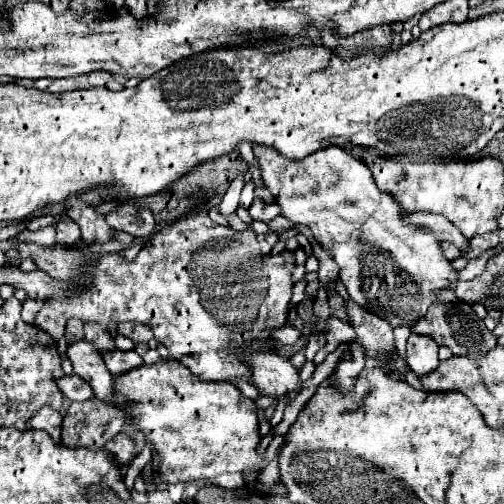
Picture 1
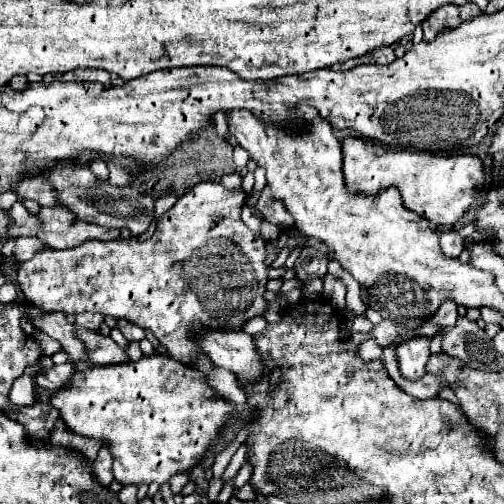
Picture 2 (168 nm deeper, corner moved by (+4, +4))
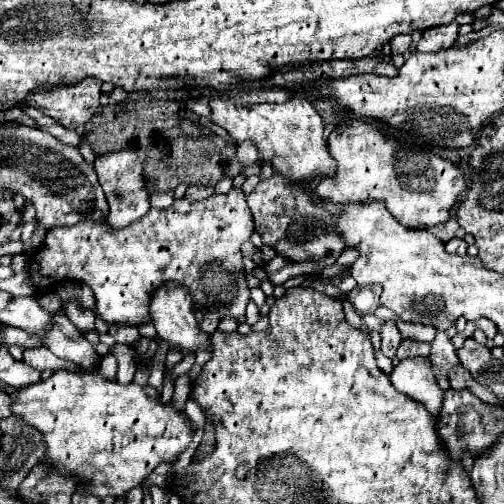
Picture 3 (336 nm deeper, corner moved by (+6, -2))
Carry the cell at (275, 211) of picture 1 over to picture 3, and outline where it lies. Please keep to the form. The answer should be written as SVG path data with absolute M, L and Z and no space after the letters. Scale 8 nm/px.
M273 174L271 178L259 182L247 196L247 204L253 214L255 232L261 234L263 244L273 246L291 262L313 260L325 268L335 264L341 252L347 248L341 234L337 234L331 226L333 216L329 212L325 214L323 208L317 208L293 180L287 180L281 174Z

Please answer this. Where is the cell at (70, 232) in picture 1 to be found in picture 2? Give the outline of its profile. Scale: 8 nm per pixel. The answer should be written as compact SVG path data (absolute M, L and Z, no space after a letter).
M21 202L13 204L13 208L9 210L9 216L15 222L13 226L15 236L37 236L37 230L43 228L43 222L35 214L27 212L27 208Z

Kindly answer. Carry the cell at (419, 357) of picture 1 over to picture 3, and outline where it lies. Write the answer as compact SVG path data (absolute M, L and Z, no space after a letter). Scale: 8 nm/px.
M425 358L401 360L395 366L395 370L391 372L389 380L397 392L413 398L415 402L421 402L427 408L427 412L435 418L435 426L439 430L443 392L439 390L437 382L435 382L429 362Z

